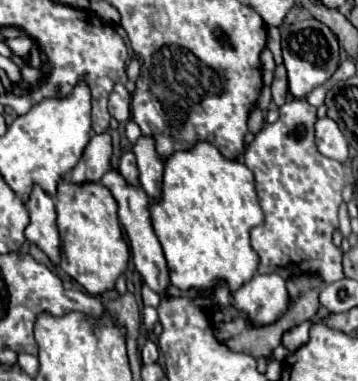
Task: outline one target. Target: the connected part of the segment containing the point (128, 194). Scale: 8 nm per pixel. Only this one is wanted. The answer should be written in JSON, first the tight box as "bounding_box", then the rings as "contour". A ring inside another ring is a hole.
{"bounding_box":[100,172,168,296],"contour":[[[108,172],[102,176],[100,180],[110,192],[112,196],[116,198],[118,202],[118,218],[130,238],[130,248],[132,248],[132,260],[136,264],[136,270],[140,272],[140,276],[144,278],[144,282],[156,290],[160,296],[164,296],[164,290],[168,286],[168,268],[166,268],[166,260],[164,260],[164,254],[162,254],[162,248],[160,248],[160,242],[152,230],[152,224],[150,224],[150,214],[148,214],[148,196],[144,196],[144,190],[138,190],[134,186],[128,186],[126,180],[118,174],[118,172]]]}

